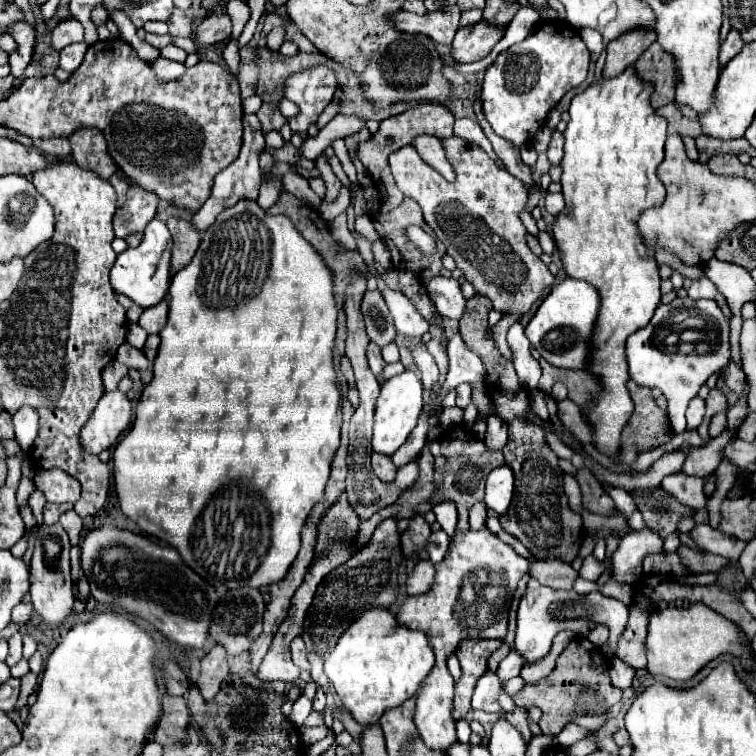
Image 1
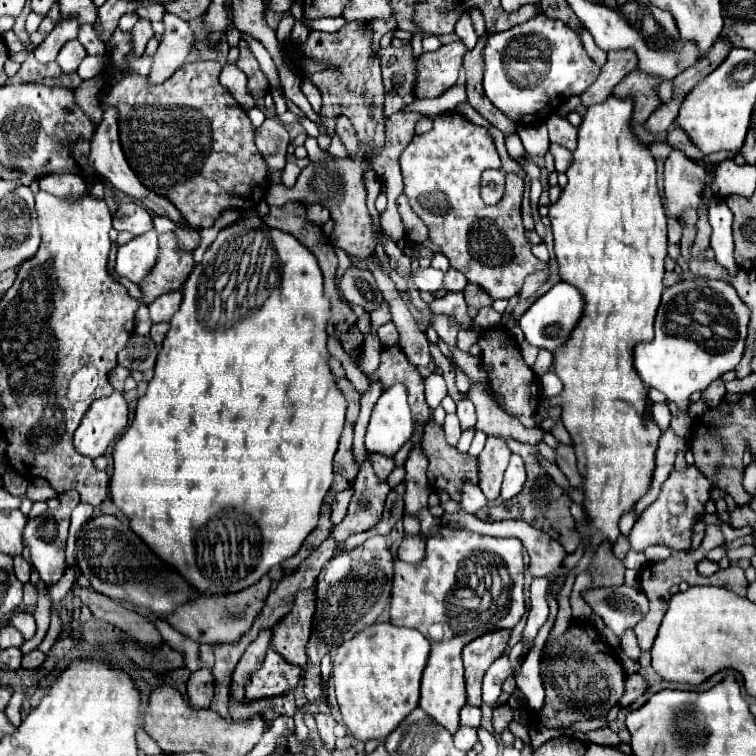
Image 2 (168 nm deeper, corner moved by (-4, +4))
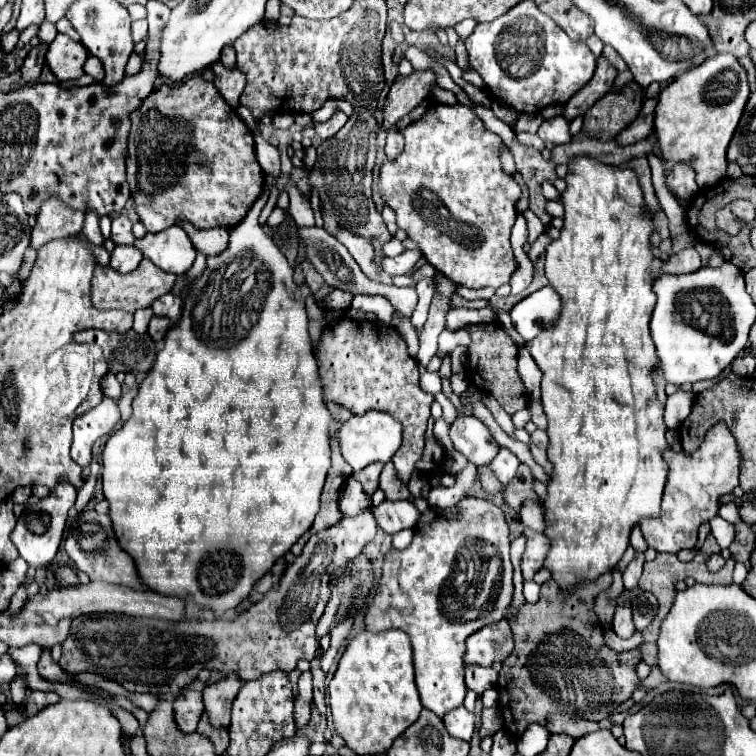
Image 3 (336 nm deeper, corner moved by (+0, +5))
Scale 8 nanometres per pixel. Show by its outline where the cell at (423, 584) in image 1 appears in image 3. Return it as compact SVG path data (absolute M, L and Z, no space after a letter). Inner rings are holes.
M402 529L402 531L398 531L398 533L394 533L392 535L392 545L394 545L394 549L406 549L408 545L410 545L410 541L412 541L412 537L414 537L414 533L412 533L414 529Z

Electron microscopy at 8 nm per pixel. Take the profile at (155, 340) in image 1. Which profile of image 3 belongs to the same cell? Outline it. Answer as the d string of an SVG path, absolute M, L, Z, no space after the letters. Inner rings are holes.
M152 317L150 325L148 325L148 335L154 339L154 341L162 341L164 335L168 333L168 329L172 327L172 321L168 317Z

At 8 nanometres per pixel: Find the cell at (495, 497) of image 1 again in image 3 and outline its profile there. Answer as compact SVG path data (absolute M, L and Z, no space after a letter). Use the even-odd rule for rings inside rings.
M500 447L498 455L496 455L494 461L490 463L490 469L492 469L492 473L498 477L498 481L500 481L502 485L508 485L510 479L516 475L518 465L520 465L520 461L516 459L516 455L514 455L510 449Z

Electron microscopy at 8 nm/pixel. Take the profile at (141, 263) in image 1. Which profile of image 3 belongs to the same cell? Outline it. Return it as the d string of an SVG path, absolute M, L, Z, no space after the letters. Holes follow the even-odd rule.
M118 245L110 253L110 267L124 275L134 271L140 261L142 261L142 253L132 245Z

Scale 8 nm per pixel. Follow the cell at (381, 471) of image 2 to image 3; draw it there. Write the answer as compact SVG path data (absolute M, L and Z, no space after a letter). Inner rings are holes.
M374 463L374 465L368 465L366 469L358 471L358 473L352 473L352 477L362 483L366 495L372 495L378 489L378 477L380 477L382 467L384 467L382 463Z

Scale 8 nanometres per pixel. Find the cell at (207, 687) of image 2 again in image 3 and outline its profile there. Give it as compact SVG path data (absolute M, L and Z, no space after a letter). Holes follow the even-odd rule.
M184 689L174 699L174 721L182 733L194 733L202 713L204 713L204 705L200 691Z

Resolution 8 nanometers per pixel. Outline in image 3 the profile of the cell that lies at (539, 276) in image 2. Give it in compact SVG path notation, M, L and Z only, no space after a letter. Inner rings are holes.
M544 233L544 235L540 235L540 237L538 237L538 239L532 243L532 247L530 247L530 251L528 251L527 255L529 259L532 259L533 264L535 264L536 259L538 259L540 255L544 253L544 249L548 247L548 243L550 243L550 241L552 241L552 239L550 239L550 237Z

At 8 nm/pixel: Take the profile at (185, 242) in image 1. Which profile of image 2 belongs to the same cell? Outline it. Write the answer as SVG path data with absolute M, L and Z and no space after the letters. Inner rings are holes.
M174 232L160 234L158 266L154 266L154 274L150 274L150 278L146 278L146 282L142 282L140 286L144 302L150 304L166 292L180 290L192 268L194 268L194 254L178 246L176 234Z

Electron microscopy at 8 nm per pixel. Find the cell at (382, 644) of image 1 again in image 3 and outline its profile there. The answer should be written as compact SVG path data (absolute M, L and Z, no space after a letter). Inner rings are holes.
M362 631L350 639L328 685L328 695L334 731L344 739L344 745L356 755L386 753L394 739L404 733L422 711L414 683L410 637L400 631Z

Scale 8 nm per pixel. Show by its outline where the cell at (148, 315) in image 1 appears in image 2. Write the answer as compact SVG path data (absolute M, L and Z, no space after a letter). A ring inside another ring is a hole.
M170 292L170 294L162 294L160 298L156 298L148 310L150 310L150 318L154 324L158 322L170 322L170 318L178 312L182 302L182 292Z

